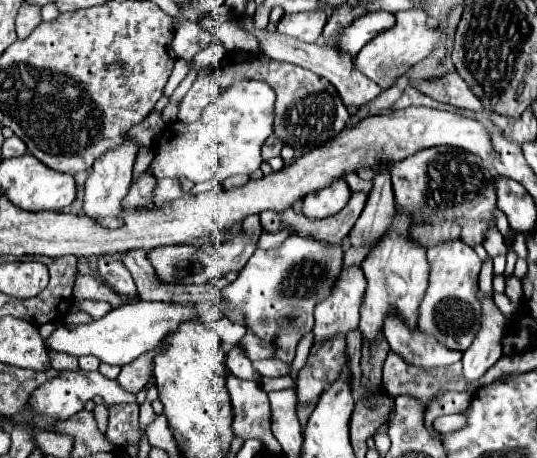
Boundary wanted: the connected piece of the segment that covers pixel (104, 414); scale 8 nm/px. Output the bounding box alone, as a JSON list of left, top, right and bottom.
[93,404,109,432]

